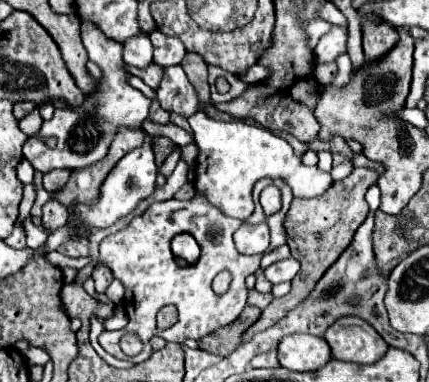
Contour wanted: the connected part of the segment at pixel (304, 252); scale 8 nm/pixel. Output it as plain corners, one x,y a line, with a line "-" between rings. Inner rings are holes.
354,168
350,176
346,176
340,182
334,182
322,196
312,198
312,200
304,200
304,198
292,200
284,226
286,226
286,234
288,234
290,252
302,264
302,268
296,274
296,278
292,280
290,294
286,294
284,298
272,300
262,310
262,316
256,320
256,324
250,326
250,330
244,334
244,342
250,340
252,334
256,334
258,330
264,330
264,328
276,324
282,316
286,316
286,312
290,308
300,304
306,298
306,294
314,288
314,284
320,280
324,270
328,270
328,266
332,266
336,262
336,258
342,254
342,250
350,244
358,226
368,216
368,204
364,200
364,194
372,184
376,184
376,178
378,178
378,174
374,170

